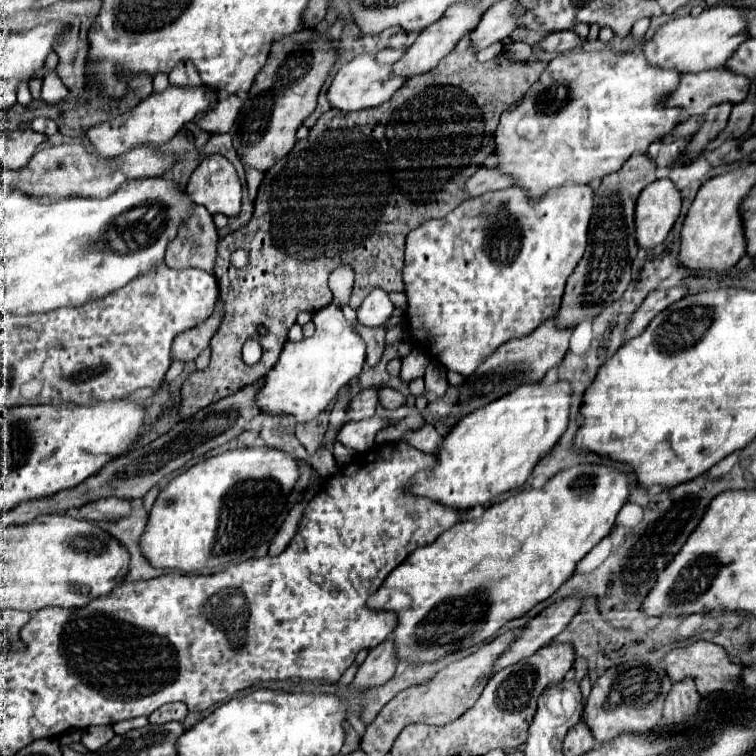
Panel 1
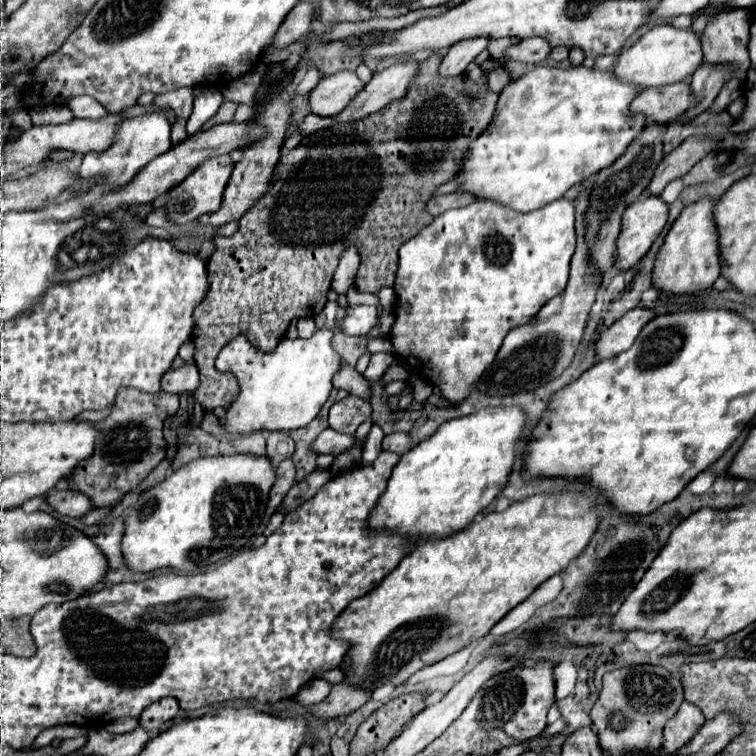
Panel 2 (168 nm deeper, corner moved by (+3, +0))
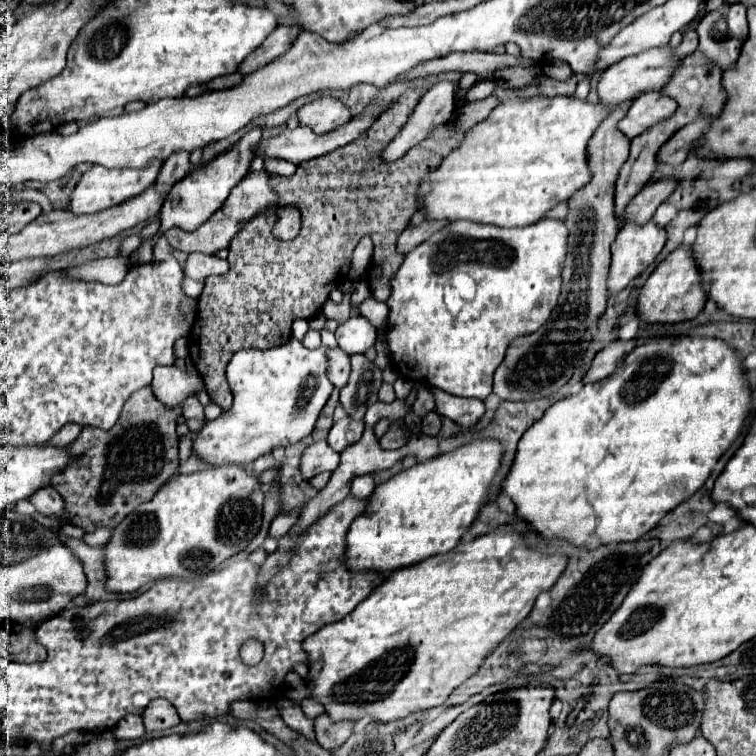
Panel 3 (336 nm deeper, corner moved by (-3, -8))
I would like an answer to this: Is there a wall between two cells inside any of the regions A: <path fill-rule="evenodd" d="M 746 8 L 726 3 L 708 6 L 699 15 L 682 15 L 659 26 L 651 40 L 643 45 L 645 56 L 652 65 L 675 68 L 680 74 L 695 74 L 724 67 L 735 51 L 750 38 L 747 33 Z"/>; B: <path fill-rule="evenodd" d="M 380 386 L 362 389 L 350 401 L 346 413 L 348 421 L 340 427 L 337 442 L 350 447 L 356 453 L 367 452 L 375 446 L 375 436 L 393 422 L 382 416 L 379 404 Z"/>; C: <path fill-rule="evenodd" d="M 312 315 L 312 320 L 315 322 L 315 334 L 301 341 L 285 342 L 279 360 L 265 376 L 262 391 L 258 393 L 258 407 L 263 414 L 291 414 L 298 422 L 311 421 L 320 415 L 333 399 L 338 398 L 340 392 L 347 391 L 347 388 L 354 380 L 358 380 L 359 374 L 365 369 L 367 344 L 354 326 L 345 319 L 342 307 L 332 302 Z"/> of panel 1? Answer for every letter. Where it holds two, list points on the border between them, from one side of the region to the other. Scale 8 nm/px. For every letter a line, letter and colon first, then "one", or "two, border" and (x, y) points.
A: one
B: two, border (377, 413), (359, 420), (348, 420)
C: one

